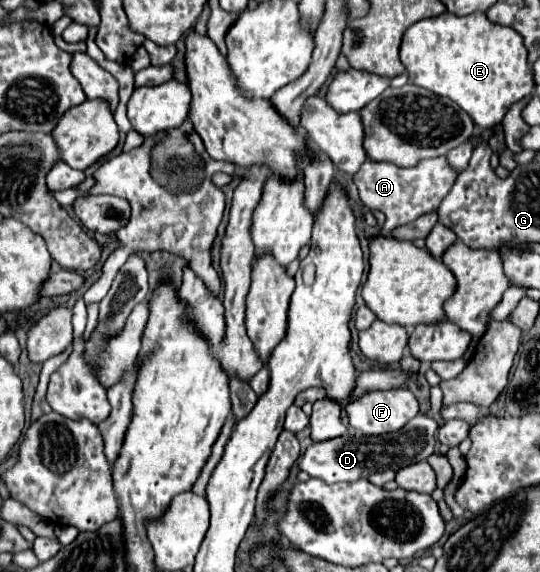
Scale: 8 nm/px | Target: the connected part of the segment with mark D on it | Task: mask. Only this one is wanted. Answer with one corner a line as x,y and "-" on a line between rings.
417,415
401,431
397,431
393,435
369,437
369,435
361,435
361,433
345,433
337,439
313,443
303,453
303,457
299,461
299,469
309,473
311,477
325,481
327,485
341,483
341,481
367,479
371,473
387,471
387,469
399,471
411,463
427,459
435,451
435,433
437,433
437,423
435,423
435,419
431,419
427,415

